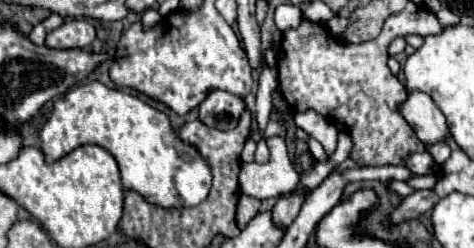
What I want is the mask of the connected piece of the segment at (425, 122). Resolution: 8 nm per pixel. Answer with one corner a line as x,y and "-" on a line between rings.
407,92
407,98
399,106
399,112
423,144
445,140
449,134
445,116
425,92

